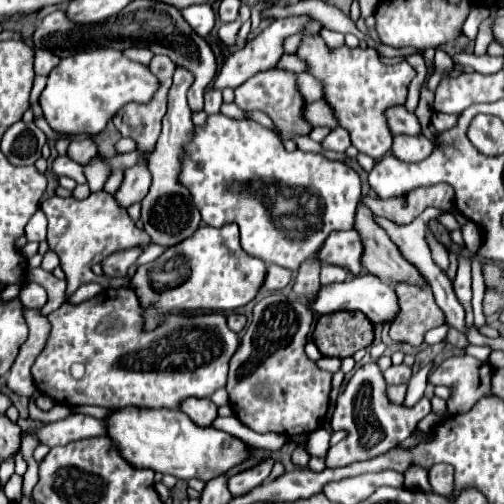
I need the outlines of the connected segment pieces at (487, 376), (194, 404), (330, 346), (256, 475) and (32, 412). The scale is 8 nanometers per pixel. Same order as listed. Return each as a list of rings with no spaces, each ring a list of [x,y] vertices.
[[[462,353],[438,365],[428,381],[432,385],[446,385],[452,391],[448,409],[452,415],[458,415],[470,411],[478,399],[494,395],[490,387],[492,377],[494,367],[488,361],[478,361],[468,353]]]
[[[186,399],[180,403],[180,411],[200,427],[208,427],[216,419],[216,405],[210,399]]]
[[[336,311],[318,319],[312,337],[324,357],[344,359],[372,345],[374,325],[358,311]]]
[[[268,459],[268,461],[260,463],[258,467],[250,469],[250,471],[244,471],[244,473],[238,473],[238,475],[230,477],[230,479],[228,479],[228,489],[230,489],[232,497],[240,497],[240,495],[252,491],[254,487],[262,485],[262,483],[266,481],[266,477],[270,475],[272,465],[274,465],[274,461]]]
[[[34,392],[34,395],[30,397],[28,407],[30,419],[37,419],[45,423],[49,423],[63,419],[71,414],[71,410],[68,406],[60,404],[56,404],[52,409],[50,409],[50,411],[47,412],[38,409],[35,404],[35,399],[40,394],[40,392]]]

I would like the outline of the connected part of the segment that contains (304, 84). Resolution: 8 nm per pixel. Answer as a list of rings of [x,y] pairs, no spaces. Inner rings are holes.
[[[308,73],[298,75],[298,91],[300,91],[306,105],[322,99],[322,83]]]

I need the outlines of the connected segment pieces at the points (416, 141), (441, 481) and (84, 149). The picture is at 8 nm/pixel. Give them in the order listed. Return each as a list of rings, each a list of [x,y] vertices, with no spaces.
[[[424,133],[418,135],[394,135],[392,153],[408,163],[416,163],[426,159],[432,153],[432,143]]]
[[[434,465],[430,471],[428,471],[428,479],[430,479],[430,485],[434,489],[434,493],[446,497],[446,499],[454,499],[454,469],[450,465]]]
[[[92,139],[72,141],[68,147],[68,157],[80,165],[86,165],[96,153],[98,153],[98,147],[96,147],[96,141],[92,141]]]

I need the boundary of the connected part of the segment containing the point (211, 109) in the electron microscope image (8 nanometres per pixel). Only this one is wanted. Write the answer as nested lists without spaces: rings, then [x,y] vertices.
[[[210,89],[210,91],[206,91],[204,99],[206,99],[204,109],[206,109],[206,113],[208,113],[208,115],[214,115],[214,113],[218,113],[218,111],[220,111],[220,107],[222,107],[222,93],[218,93],[218,91]]]

